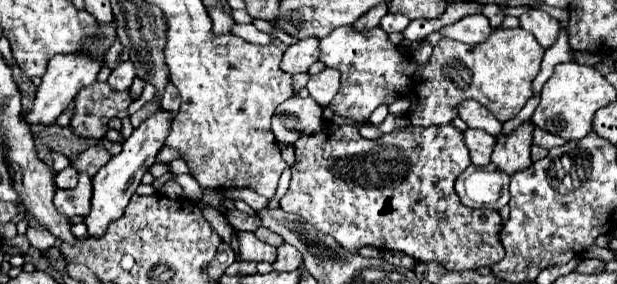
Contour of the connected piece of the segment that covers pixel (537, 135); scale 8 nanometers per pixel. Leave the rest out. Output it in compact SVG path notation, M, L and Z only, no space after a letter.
M534 128L532 136L534 136L534 144L542 146L542 148L554 148L554 146L564 144L564 140L560 136L554 136L550 132L542 132L542 128Z

